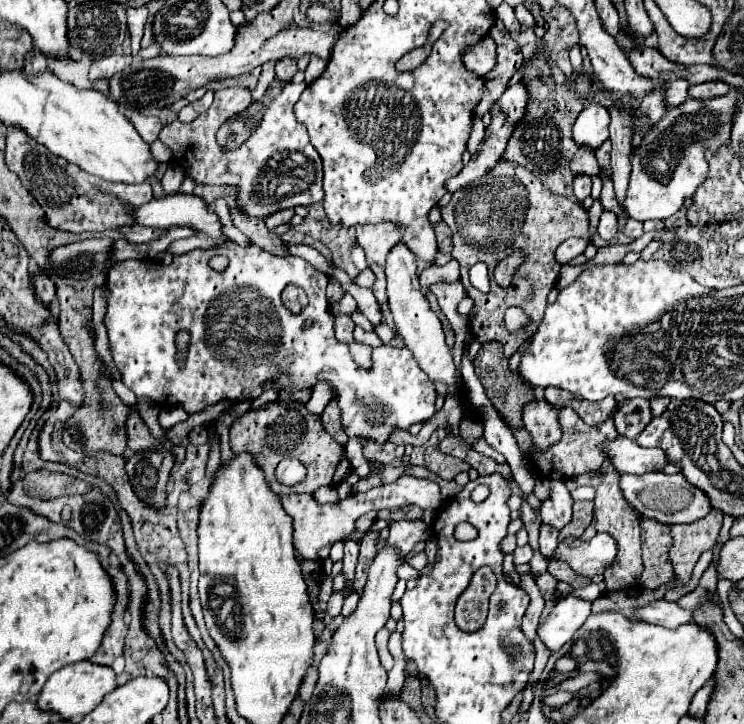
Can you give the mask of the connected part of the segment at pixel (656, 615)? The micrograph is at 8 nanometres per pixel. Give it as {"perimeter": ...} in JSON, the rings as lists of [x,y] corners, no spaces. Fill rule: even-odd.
{"perimeter":[[[654,599],[646,607],[636,609],[636,619],[644,621],[644,623],[656,623],[656,625],[664,625],[668,629],[676,629],[676,627],[692,621],[693,616],[690,611],[684,609],[678,611],[678,605],[674,601]]]}

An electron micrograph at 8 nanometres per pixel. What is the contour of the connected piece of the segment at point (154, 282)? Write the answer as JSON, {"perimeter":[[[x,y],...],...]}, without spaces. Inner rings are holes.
{"perimeter":[[[226,241],[214,249],[194,249],[178,257],[174,255],[170,265],[160,265],[150,259],[120,261],[108,273],[106,285],[110,289],[110,297],[104,323],[108,329],[114,361],[122,373],[122,383],[140,399],[148,397],[154,403],[166,401],[170,405],[182,405],[188,413],[196,413],[222,399],[254,399],[262,393],[260,383],[266,379],[276,379],[278,391],[284,387],[312,387],[316,381],[326,379],[332,383],[332,391],[338,395],[346,433],[358,435],[362,439],[368,437],[378,443],[384,443],[394,427],[408,429],[414,423],[428,421],[436,413],[436,389],[406,347],[400,349],[392,345],[380,345],[372,349],[370,369],[362,369],[352,361],[348,345],[336,341],[334,337],[334,317],[326,301],[328,275],[314,269],[302,257],[276,257],[256,245],[240,247],[234,241]],[[212,255],[228,257],[228,267],[224,271],[214,271],[208,265]],[[288,283],[302,287],[310,299],[308,307],[298,315],[288,311],[280,301],[280,293]],[[304,319],[312,319],[312,327],[302,329]],[[178,329],[188,329],[192,333],[188,359],[180,369],[176,363],[174,345],[174,335]]]}

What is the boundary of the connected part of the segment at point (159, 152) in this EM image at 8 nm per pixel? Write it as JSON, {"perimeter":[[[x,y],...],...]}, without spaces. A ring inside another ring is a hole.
{"perimeter":[[[159,139],[151,144],[151,153],[159,163],[169,163],[172,158],[172,151]]]}

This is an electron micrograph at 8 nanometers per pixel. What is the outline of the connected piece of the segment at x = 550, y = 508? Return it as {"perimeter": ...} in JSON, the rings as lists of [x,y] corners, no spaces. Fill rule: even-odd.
{"perimeter":[[[550,481],[550,495],[542,503],[542,523],[562,529],[572,519],[574,499],[570,497],[564,481]]]}

